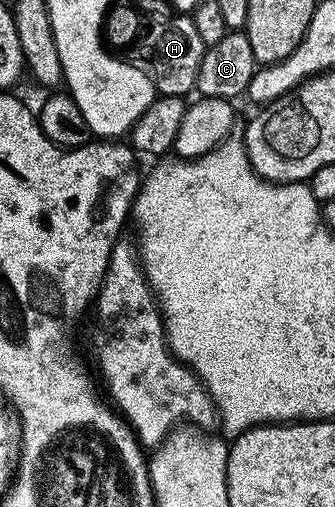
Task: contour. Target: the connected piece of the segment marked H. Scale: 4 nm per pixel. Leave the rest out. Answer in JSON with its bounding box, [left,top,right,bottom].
[134,16,205,96]

